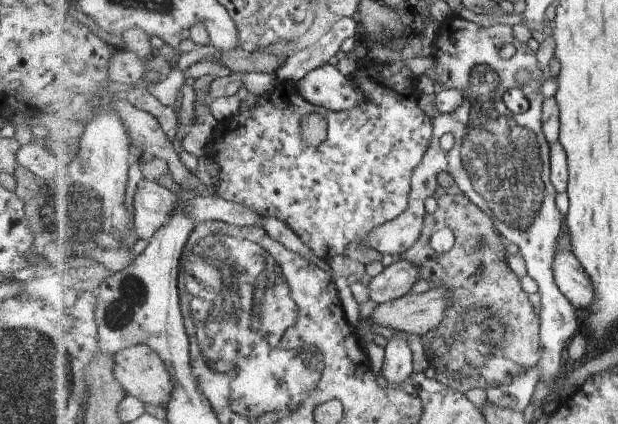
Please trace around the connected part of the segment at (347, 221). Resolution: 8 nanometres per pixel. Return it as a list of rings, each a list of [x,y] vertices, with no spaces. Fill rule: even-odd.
[[[372,60],[370,62],[363,61],[360,68],[357,69],[357,76],[353,77],[353,81],[357,85],[363,86],[364,94],[366,94],[366,100],[351,109],[343,111],[331,111],[327,108],[313,105],[309,100],[304,98],[304,95],[298,90],[296,84],[292,82],[281,82],[276,85],[276,88],[271,93],[266,93],[264,96],[260,96],[257,99],[257,103],[252,107],[252,110],[248,110],[246,120],[244,122],[236,122],[232,120],[224,132],[222,140],[213,142],[214,148],[217,150],[217,156],[214,160],[219,166],[219,185],[217,186],[216,194],[220,195],[226,200],[243,204],[246,208],[252,209],[255,213],[260,214],[264,218],[277,218],[282,219],[290,228],[302,239],[302,242],[312,249],[312,252],[318,255],[320,258],[331,260],[336,258],[340,254],[345,254],[353,260],[357,260],[364,264],[370,264],[370,262],[380,262],[384,256],[379,253],[373,253],[367,251],[365,246],[365,238],[371,230],[378,228],[385,222],[392,221],[396,217],[399,217],[409,205],[411,200],[411,178],[415,173],[415,168],[423,161],[424,155],[430,148],[433,134],[435,132],[432,118],[428,118],[424,114],[424,110],[418,106],[418,95],[420,91],[416,89],[416,78],[412,70],[406,66],[406,62],[395,61],[390,64],[383,63],[378,60]],[[391,79],[393,92],[388,88],[387,82]],[[318,113],[326,118],[328,122],[328,138],[319,146],[312,146],[305,142],[301,135],[301,120],[309,114]]]

